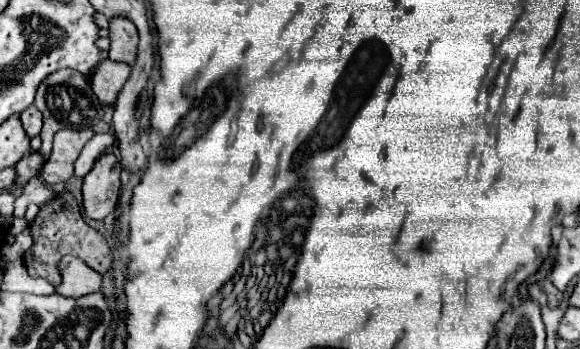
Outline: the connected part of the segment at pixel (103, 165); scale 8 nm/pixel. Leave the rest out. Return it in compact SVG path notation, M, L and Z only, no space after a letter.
M104 153L84 177L84 209L90 219L104 221L118 203L120 195L120 161L114 153Z

